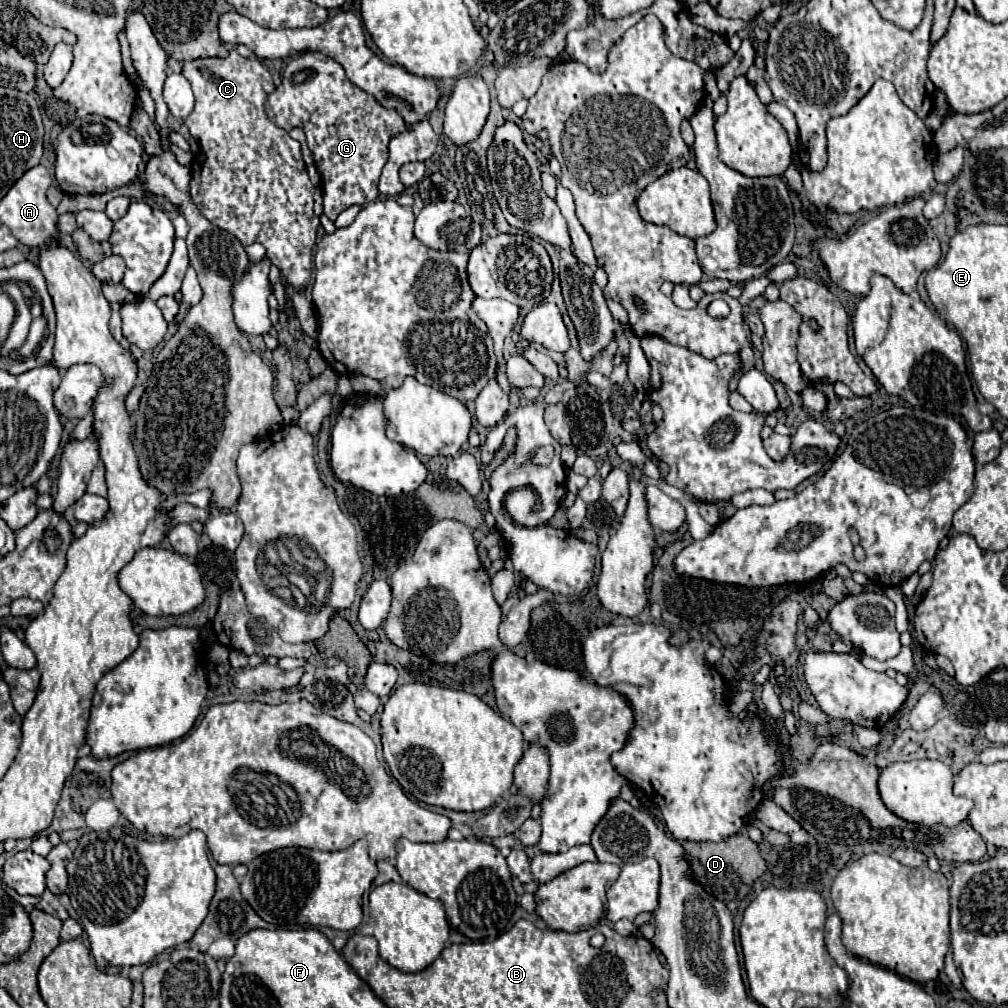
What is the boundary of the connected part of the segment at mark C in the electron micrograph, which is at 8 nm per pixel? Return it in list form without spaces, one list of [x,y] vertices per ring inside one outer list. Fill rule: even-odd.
[[[230,51],[226,59],[208,57],[184,61],[182,75],[192,83],[192,91],[196,95],[196,107],[184,123],[190,135],[200,143],[200,153],[192,161],[192,201],[212,225],[238,237],[242,245],[262,243],[266,247],[266,257],[288,279],[286,301],[290,305],[290,295],[310,283],[314,259],[312,251],[320,219],[314,215],[312,209],[314,185],[310,183],[306,173],[300,143],[294,141],[284,129],[276,127],[264,113],[266,97],[270,91],[274,91],[272,75],[257,57],[240,57],[236,51]]]

